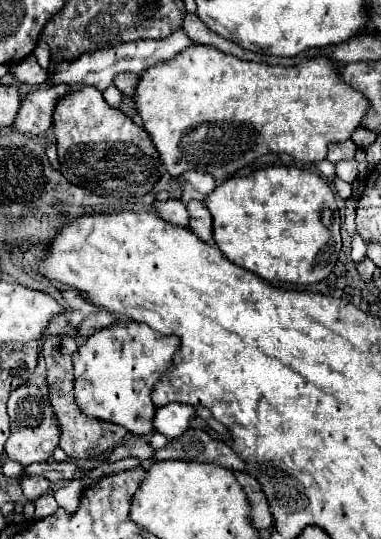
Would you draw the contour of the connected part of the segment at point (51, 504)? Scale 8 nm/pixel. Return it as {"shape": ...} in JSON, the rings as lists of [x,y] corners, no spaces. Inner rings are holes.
{"shape":[[[43,495],[35,501],[35,519],[43,519],[51,513],[55,513],[59,509],[57,501],[53,499],[53,495]]]}

